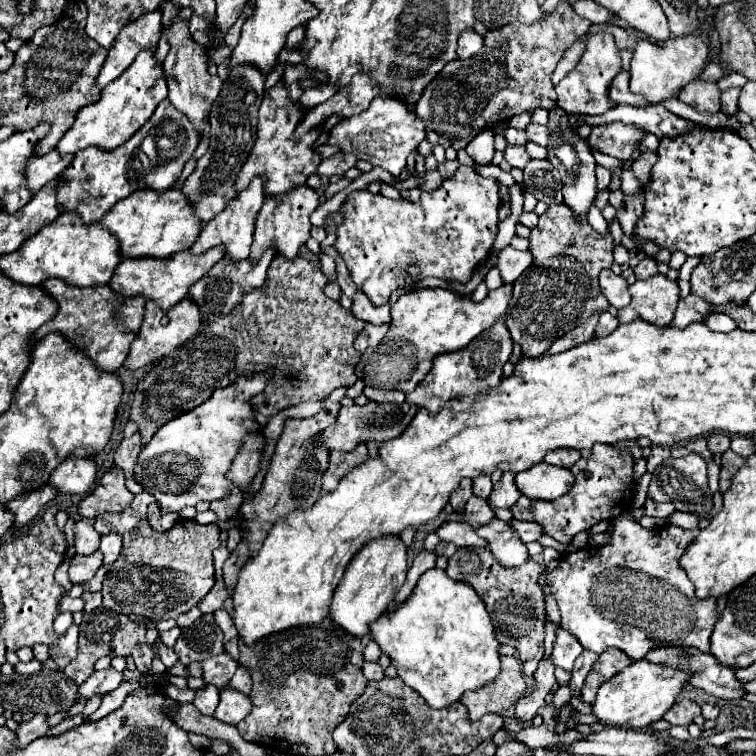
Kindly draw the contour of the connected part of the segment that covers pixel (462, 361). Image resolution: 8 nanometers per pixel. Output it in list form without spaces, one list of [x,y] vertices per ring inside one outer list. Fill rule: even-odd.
[[[504,320],[494,322],[490,330],[484,330],[482,334],[478,334],[466,348],[448,352],[448,354],[438,354],[428,372],[430,376],[424,382],[420,382],[410,394],[406,394],[406,402],[422,406],[430,414],[436,414],[448,400],[484,390],[484,386],[480,382],[486,382],[486,386],[496,386],[502,380],[502,366],[510,358],[512,348],[514,348],[514,342],[508,334]],[[478,368],[486,368],[486,374],[478,372]]]

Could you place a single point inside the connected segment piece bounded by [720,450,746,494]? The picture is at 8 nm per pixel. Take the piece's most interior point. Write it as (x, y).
(731, 462)

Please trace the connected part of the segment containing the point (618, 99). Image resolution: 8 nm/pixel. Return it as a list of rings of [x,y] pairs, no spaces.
[[[622,70],[622,72],[612,80],[612,86],[610,86],[610,92],[608,92],[608,94],[610,94],[610,100],[616,102],[616,104],[628,104],[628,106],[634,106],[634,108],[648,106],[646,96],[630,92],[630,88],[628,88],[628,78],[630,78],[630,74]]]

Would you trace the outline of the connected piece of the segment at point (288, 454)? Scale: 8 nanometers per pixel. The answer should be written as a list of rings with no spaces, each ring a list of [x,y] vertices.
[[[338,388],[334,390],[328,398],[322,400],[322,408],[316,416],[312,418],[304,418],[304,420],[292,420],[288,418],[284,424],[284,432],[276,444],[276,452],[272,456],[270,468],[264,476],[262,488],[258,490],[258,494],[254,494],[252,498],[248,498],[242,504],[242,512],[244,518],[248,518],[246,524],[246,534],[242,538],[242,542],[238,544],[238,548],[230,554],[230,558],[224,564],[224,580],[228,590],[234,588],[234,580],[232,580],[232,568],[240,568],[246,564],[246,560],[258,552],[262,548],[262,542],[266,540],[270,528],[276,524],[278,518],[282,518],[284,514],[288,514],[290,510],[304,510],[310,508],[318,498],[320,498],[320,484],[322,484],[322,474],[328,468],[328,454],[330,450],[326,446],[316,446],[316,442],[312,442],[310,438],[316,434],[322,434],[328,426],[332,426],[338,418],[338,410],[340,410],[340,398],[346,394],[346,388]]]

